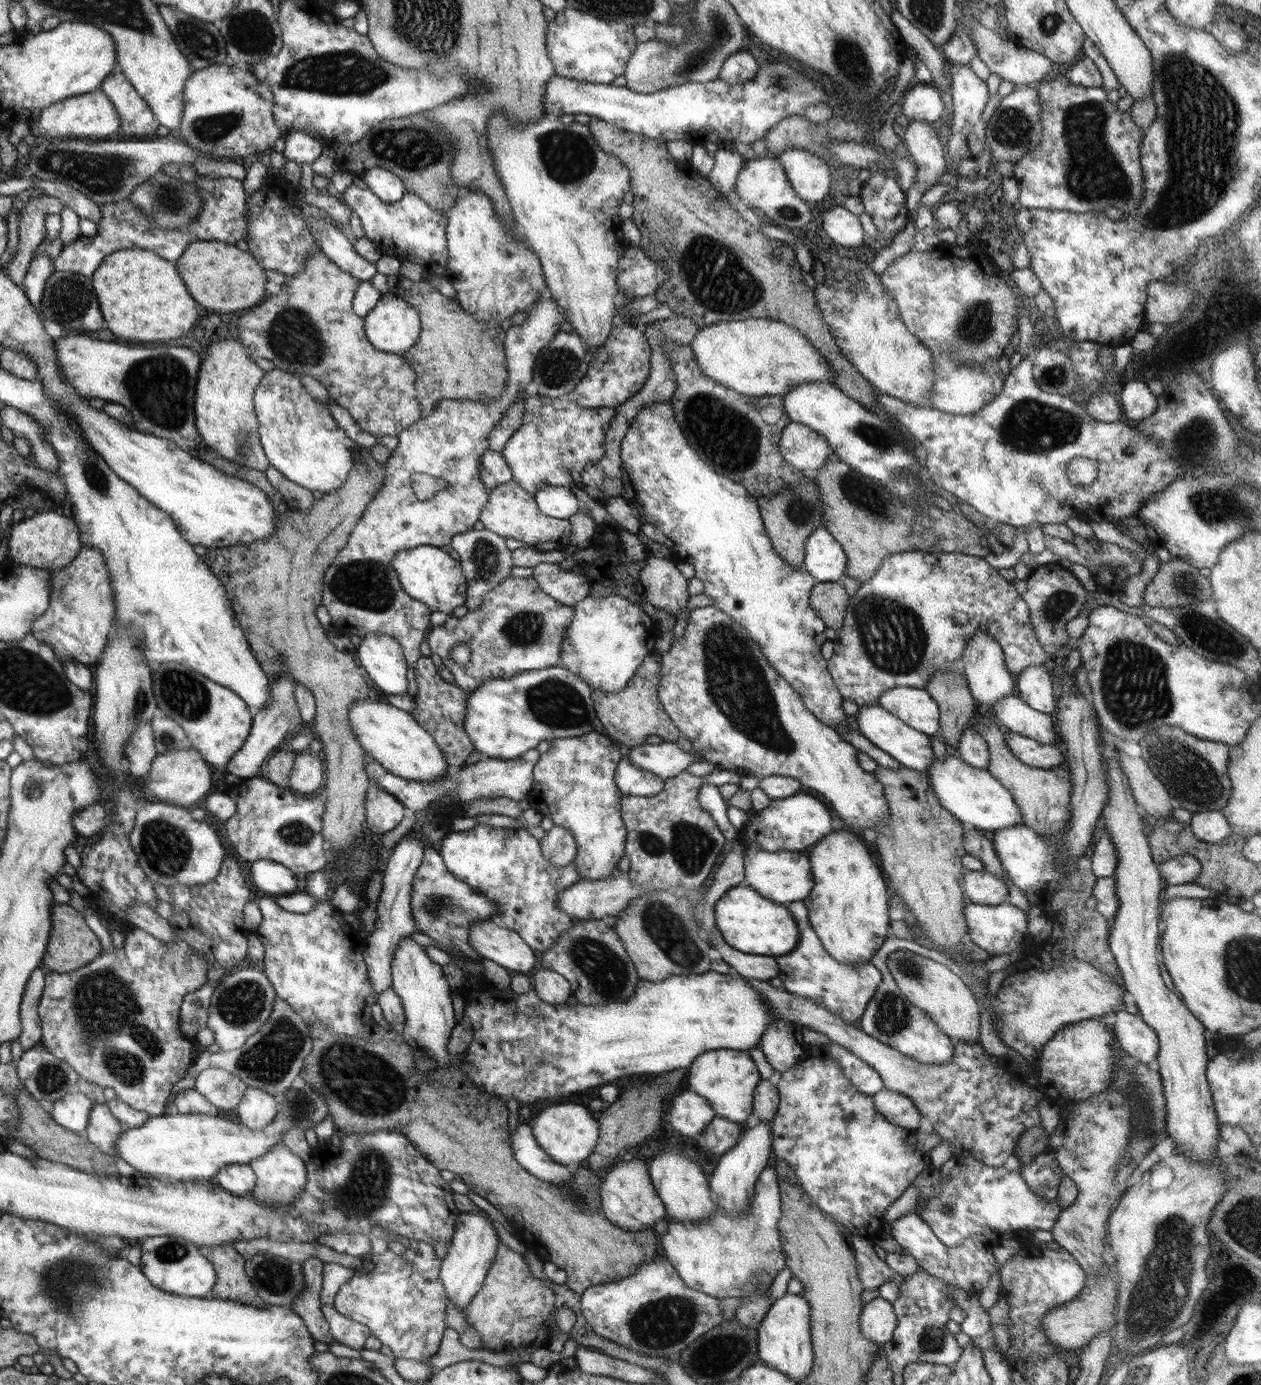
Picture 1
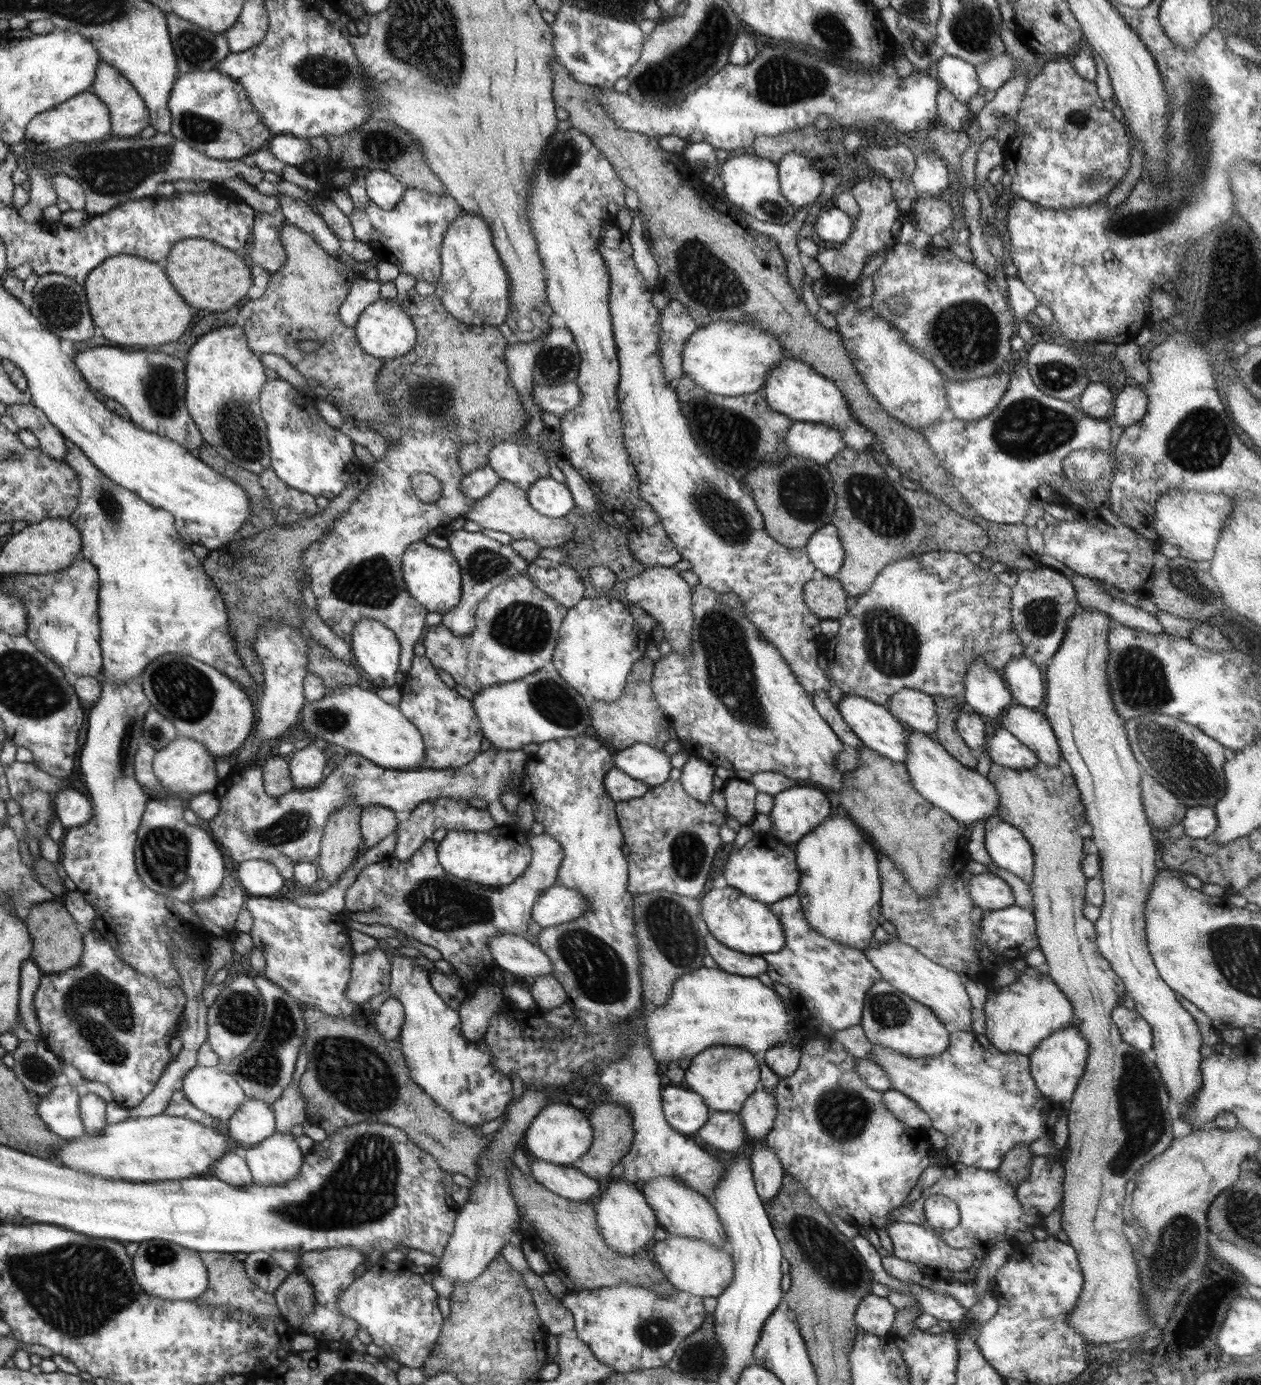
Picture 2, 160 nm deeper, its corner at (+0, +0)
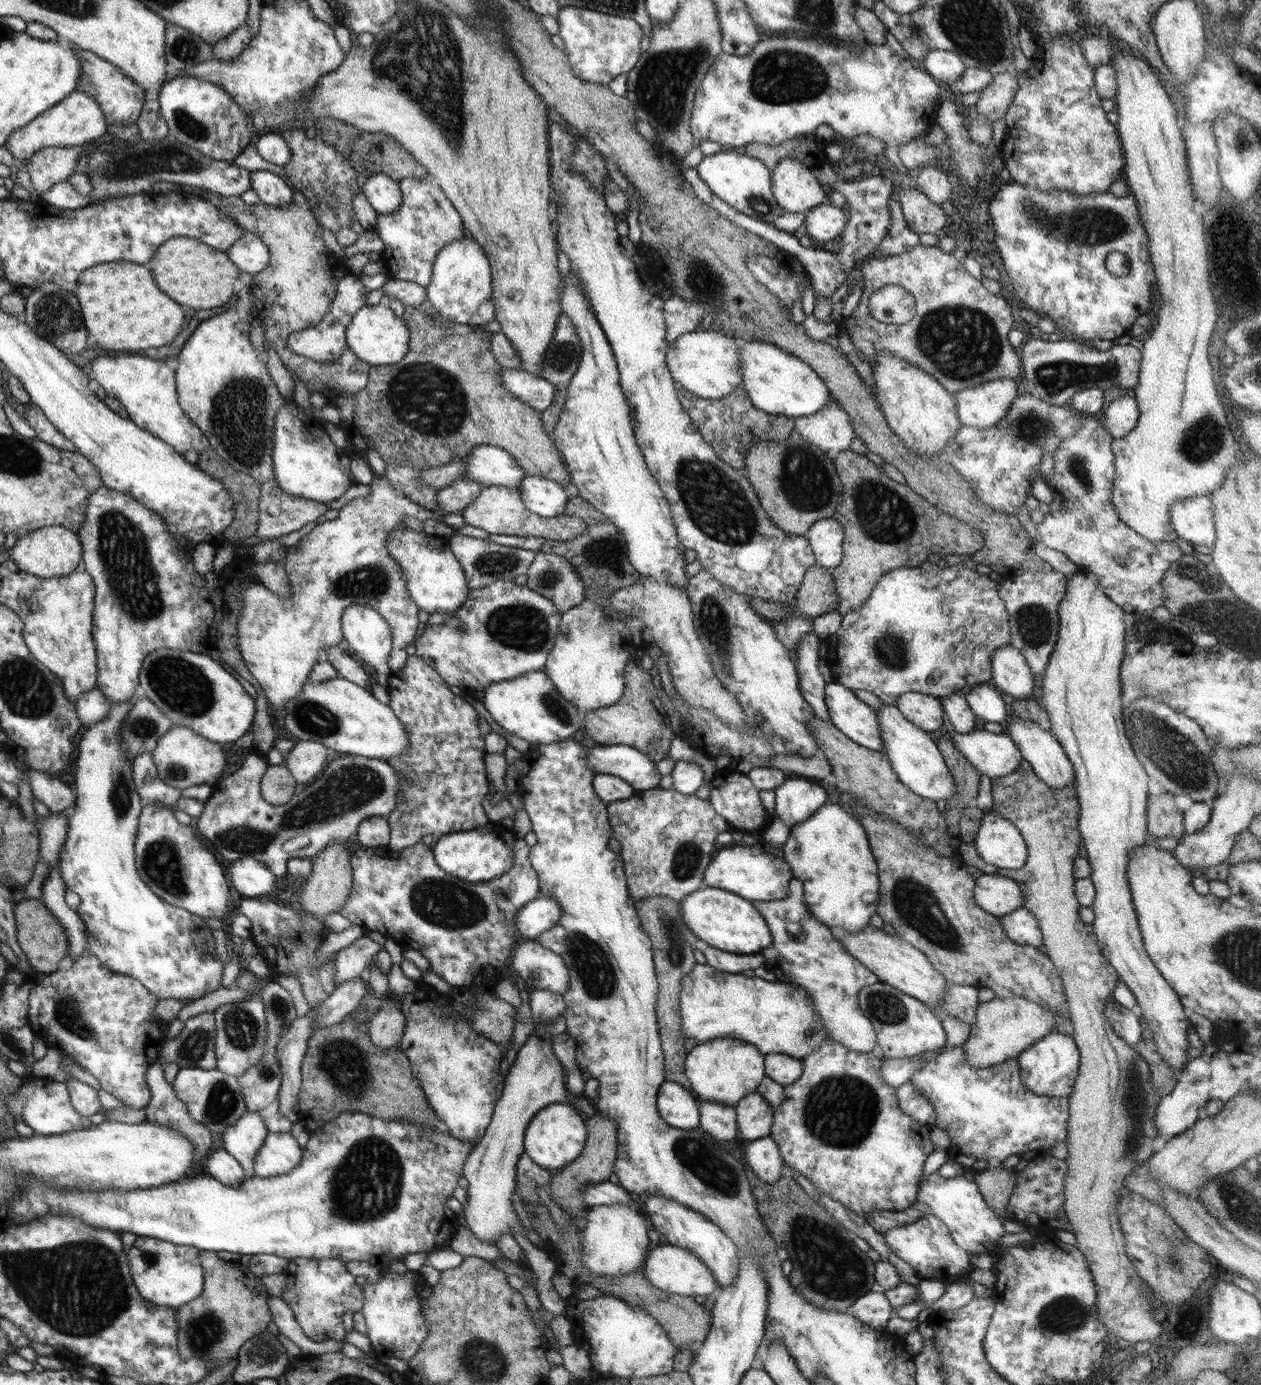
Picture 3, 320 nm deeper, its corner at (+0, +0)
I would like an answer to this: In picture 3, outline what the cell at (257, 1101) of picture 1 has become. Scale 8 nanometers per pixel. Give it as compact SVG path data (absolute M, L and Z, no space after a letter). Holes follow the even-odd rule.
M248 1111L233 1127L228 1127L222 1136L226 1152L242 1165L248 1177L256 1176L254 1160L257 1159L257 1152L261 1150L268 1134L269 1129L259 1111Z

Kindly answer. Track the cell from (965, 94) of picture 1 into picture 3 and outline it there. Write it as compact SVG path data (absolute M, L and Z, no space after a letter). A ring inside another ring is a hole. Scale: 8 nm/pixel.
M940 49L929 50L922 59L922 66L945 90L950 84L958 82L967 68L955 52Z

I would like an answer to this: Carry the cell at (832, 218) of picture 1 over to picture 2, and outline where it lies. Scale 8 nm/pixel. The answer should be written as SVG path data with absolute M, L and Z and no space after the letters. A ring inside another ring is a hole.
M825 208L820 212L814 226L820 239L843 243L850 236L852 220L849 214L838 208Z

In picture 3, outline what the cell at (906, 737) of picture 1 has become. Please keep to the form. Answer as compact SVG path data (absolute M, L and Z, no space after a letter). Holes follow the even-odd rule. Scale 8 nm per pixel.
M836 680L826 684L825 694L831 724L856 744L873 751L883 751L874 709Z

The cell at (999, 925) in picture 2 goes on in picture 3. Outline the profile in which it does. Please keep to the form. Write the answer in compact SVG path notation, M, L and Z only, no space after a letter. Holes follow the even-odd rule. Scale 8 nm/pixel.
M1019 908L1001 917L1006 936L1021 945L1038 947L1043 944L1043 934L1037 918L1027 908Z

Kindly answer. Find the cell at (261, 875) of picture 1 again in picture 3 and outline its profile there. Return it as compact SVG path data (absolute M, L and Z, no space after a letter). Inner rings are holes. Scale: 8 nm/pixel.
M252 857L231 861L229 875L235 890L248 898L268 894L277 877L263 862Z

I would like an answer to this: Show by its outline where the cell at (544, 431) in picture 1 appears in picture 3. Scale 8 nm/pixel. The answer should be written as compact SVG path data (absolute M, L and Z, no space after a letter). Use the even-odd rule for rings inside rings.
M478 445L465 457L463 478L471 478L483 487L516 488L525 476L517 462L503 448L497 446Z

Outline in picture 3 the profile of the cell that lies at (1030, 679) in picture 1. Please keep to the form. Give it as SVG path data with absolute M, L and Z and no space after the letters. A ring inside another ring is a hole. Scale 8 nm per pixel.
M1002 645L991 656L992 683L1001 693L1024 700L1032 696L1036 684L1034 673L1014 645Z

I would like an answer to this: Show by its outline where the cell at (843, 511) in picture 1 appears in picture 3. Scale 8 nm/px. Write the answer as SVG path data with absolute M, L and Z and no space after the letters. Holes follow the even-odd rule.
M848 449L832 455L832 459L844 486L842 502L838 504L834 514L834 518L843 524L843 558L838 567L830 570L839 596L837 612L842 617L862 606L874 591L878 580L896 568L920 567L931 554L961 559L977 553L984 547L984 537L979 530L938 510L905 484L890 479L883 471L883 467L870 461L866 454L858 454Z

